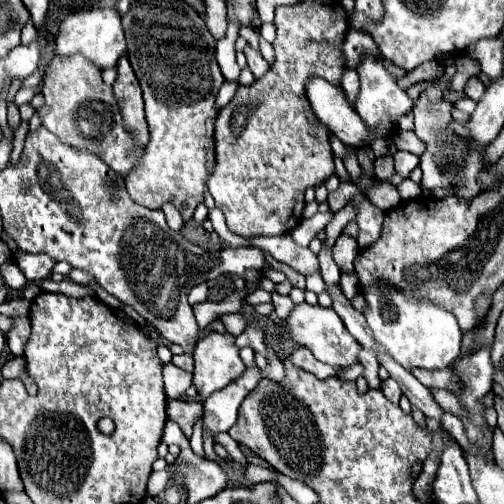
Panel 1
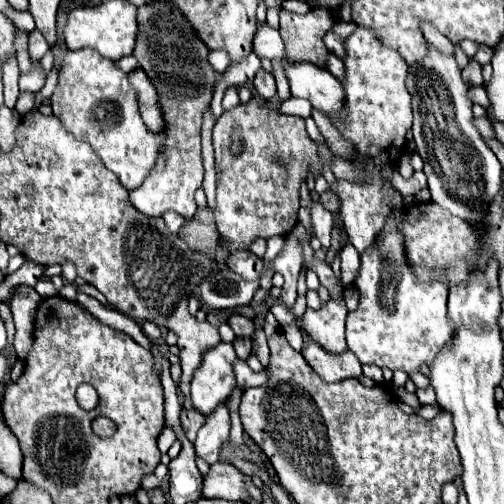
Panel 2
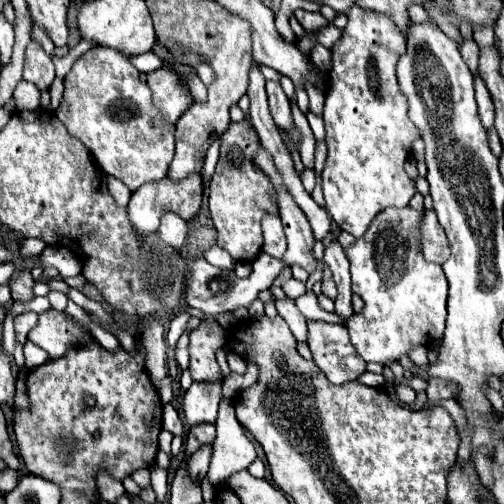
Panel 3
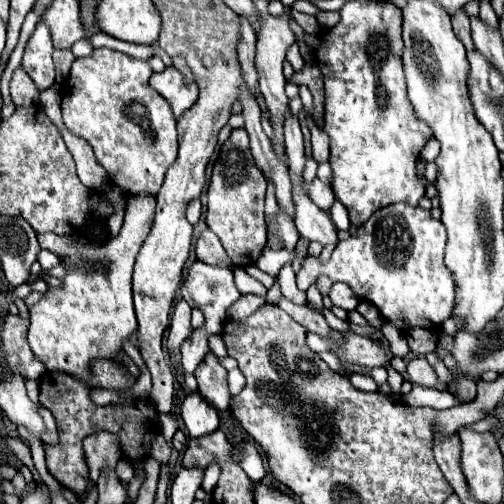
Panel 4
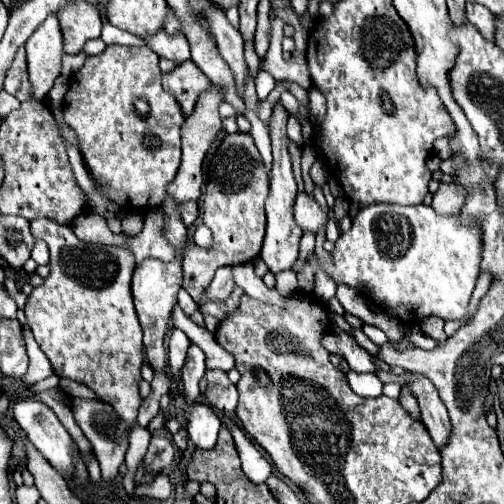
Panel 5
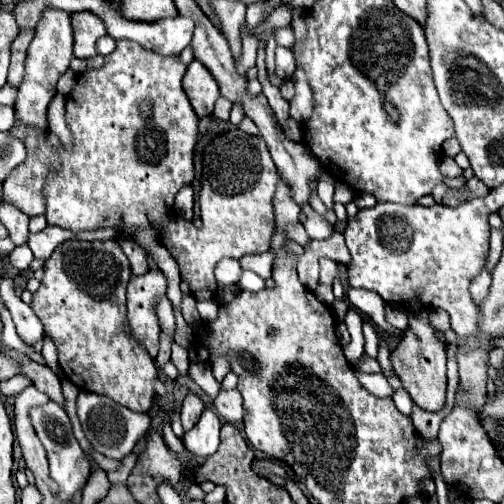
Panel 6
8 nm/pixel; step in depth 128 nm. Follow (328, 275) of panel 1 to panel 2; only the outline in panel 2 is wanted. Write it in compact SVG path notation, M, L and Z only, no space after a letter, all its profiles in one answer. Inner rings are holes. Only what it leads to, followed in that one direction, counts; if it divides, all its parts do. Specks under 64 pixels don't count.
M312 204L312 224L314 224L314 236L322 242L322 248L330 250L330 230L334 226L334 216L328 212L322 204Z

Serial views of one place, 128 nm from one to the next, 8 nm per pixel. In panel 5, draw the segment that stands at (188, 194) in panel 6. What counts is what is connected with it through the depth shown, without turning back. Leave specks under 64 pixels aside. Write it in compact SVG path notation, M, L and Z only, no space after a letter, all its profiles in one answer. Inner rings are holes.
M189 201L179 206L179 212L186 226L192 226L198 218L198 204L195 201Z

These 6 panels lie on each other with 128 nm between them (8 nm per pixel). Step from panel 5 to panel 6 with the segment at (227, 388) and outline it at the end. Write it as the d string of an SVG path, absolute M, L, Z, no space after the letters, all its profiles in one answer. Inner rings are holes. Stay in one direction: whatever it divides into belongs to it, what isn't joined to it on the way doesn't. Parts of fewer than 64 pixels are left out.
M220 390L218 396L214 398L214 408L222 420L232 424L242 422L244 408L242 408L242 396L238 390Z

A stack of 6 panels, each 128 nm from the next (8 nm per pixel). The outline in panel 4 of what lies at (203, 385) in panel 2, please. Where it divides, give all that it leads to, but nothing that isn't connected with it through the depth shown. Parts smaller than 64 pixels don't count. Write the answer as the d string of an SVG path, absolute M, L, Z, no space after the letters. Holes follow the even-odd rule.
M192 392L182 400L180 414L192 438L204 436L206 432L214 432L216 428L220 428L220 418L216 408L212 408L200 396L200 392Z

